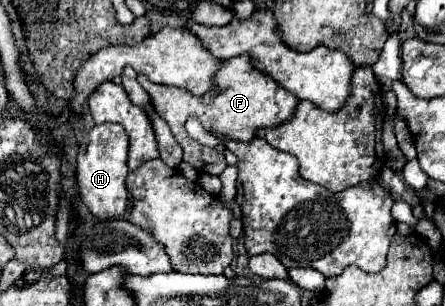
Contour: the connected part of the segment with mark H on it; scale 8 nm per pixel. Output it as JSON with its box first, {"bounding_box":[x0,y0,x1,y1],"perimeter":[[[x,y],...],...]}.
{"bounding_box":[76,124,128,218],"perimeter":[[[98,124],[82,138],[78,146],[76,160],[76,186],[80,200],[96,218],[118,218],[128,208],[128,190],[126,190],[126,166],[128,156],[128,136],[120,124]]]}

